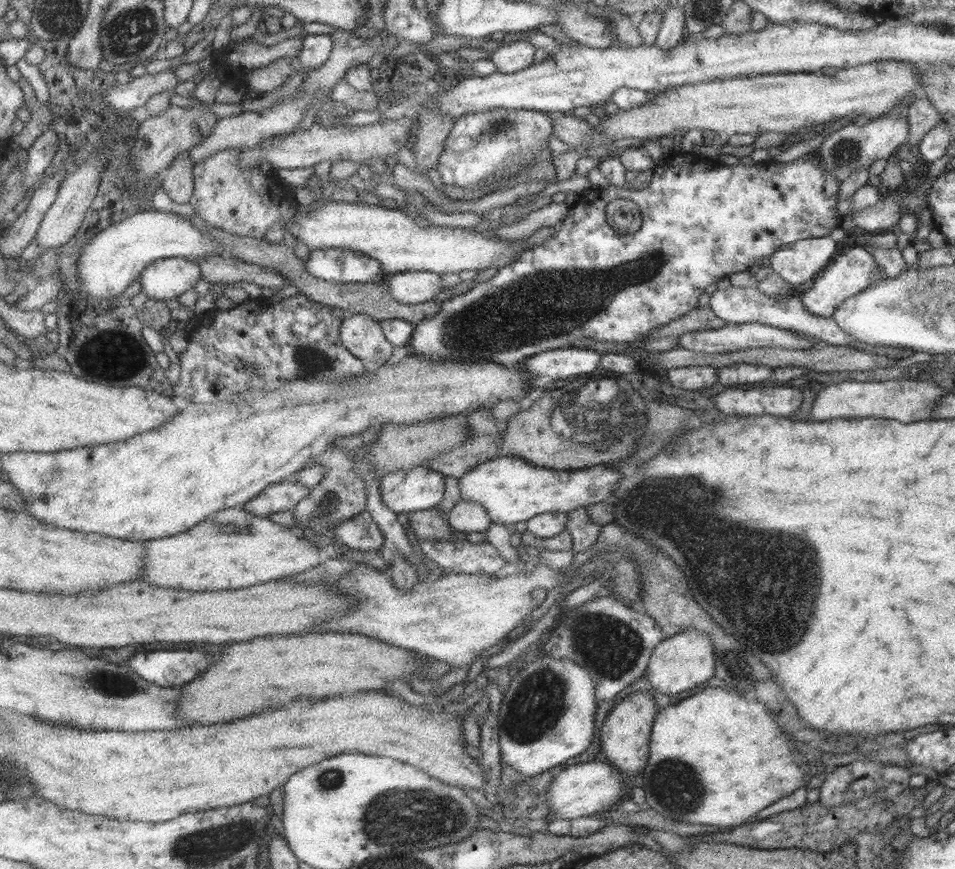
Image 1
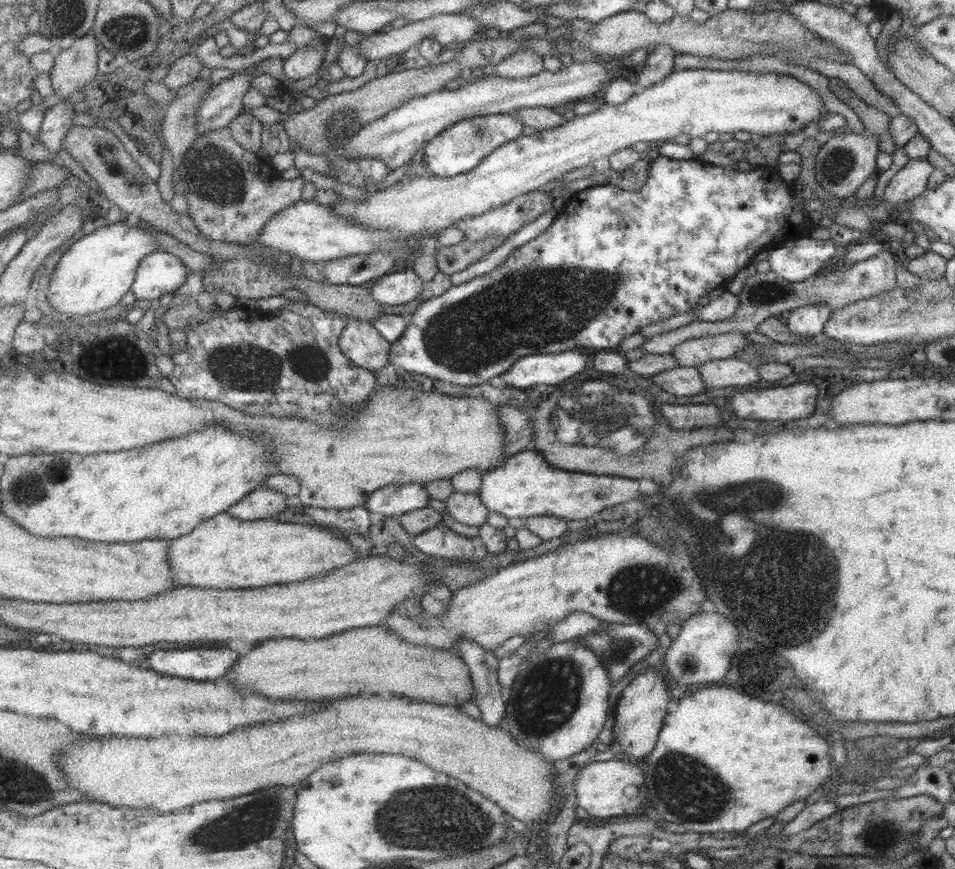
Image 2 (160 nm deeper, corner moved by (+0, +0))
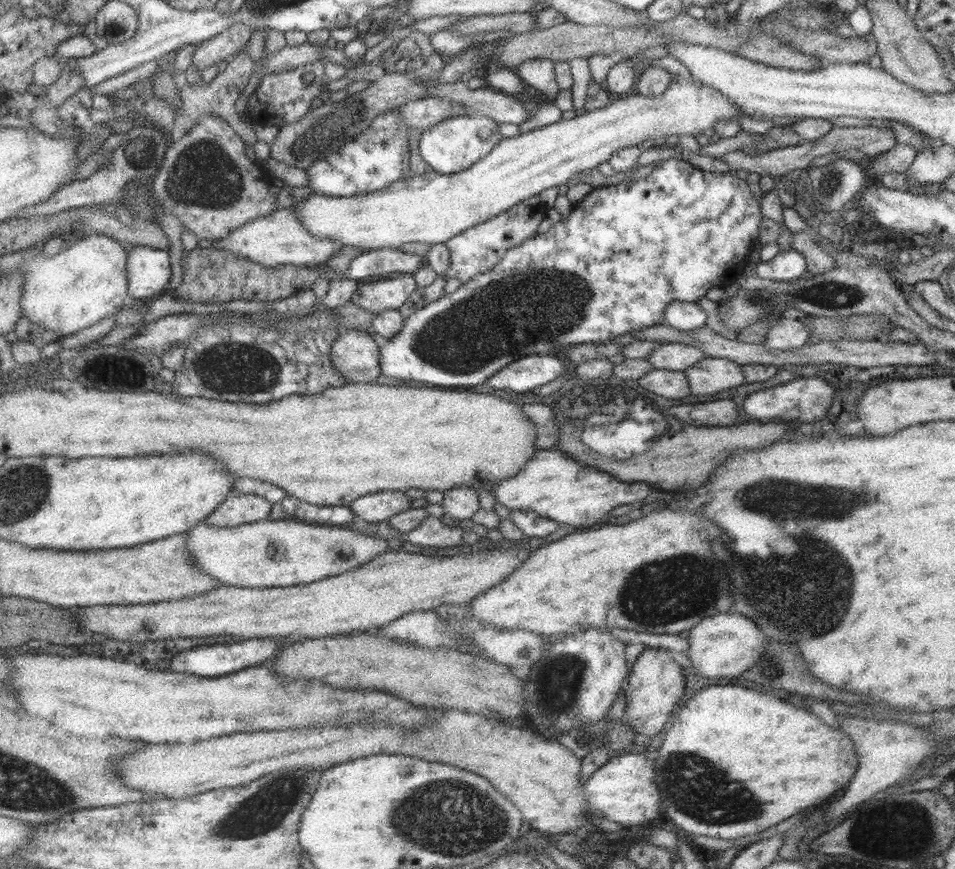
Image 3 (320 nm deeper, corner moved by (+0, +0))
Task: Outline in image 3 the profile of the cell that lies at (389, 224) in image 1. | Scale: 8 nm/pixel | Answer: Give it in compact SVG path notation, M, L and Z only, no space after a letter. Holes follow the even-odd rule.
M294 205L252 220L251 223L244 224L243 227L236 228L223 240L213 241L213 246L213 249L219 251L250 258L253 262L267 268L280 267L285 264L303 267L320 265L326 263L344 247L343 244L333 241L333 238L313 236L312 232L304 227L304 221L300 220Z

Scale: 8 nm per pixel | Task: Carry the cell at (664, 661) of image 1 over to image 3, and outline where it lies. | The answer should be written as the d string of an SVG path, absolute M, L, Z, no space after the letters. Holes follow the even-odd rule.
M717 614L700 620L689 630L687 662L707 678L733 678L762 661L766 644L771 642L755 628L753 620L741 614Z

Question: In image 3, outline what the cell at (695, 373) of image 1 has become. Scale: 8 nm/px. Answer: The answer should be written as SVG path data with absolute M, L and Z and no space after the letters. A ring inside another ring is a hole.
M649 369L637 380L641 388L661 398L691 398L683 371Z

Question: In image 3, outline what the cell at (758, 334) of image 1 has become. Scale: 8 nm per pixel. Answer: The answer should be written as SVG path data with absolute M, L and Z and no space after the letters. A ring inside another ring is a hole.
M670 342L657 345L651 353L644 356L644 359L650 362L650 366L652 366L653 369L682 371L689 368L695 361L701 360L703 357L705 357L704 352L694 346Z

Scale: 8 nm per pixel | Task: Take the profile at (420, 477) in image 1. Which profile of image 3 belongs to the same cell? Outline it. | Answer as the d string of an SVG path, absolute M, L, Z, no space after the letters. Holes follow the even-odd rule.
M377 491L355 500L350 508L358 518L378 523L388 521L409 509L410 502L409 497L403 495L402 491Z

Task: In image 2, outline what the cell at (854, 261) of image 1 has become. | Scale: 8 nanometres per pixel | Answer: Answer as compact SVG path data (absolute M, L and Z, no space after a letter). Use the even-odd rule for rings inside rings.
M812 304L788 311L783 320L791 334L806 338L821 333L830 314L826 304Z

